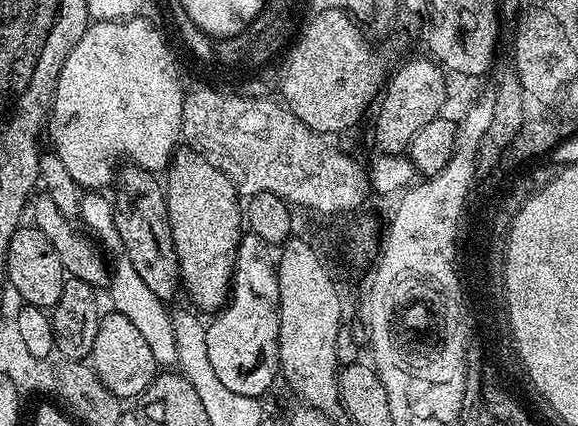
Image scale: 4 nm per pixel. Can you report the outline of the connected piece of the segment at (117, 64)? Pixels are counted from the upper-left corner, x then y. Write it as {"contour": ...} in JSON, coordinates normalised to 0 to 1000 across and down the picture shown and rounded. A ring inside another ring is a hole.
{"contour":[[[246,42],[157,52],[145,87],[138,87],[118,124],[100,174],[100,195],[93,202],[93,319],[114,399],[126,404],[137,441],[176,448],[189,430],[192,437],[213,378],[247,392],[251,401],[285,404],[315,326],[315,263],[273,256],[273,232],[318,232],[308,157],[272,59]]]}

